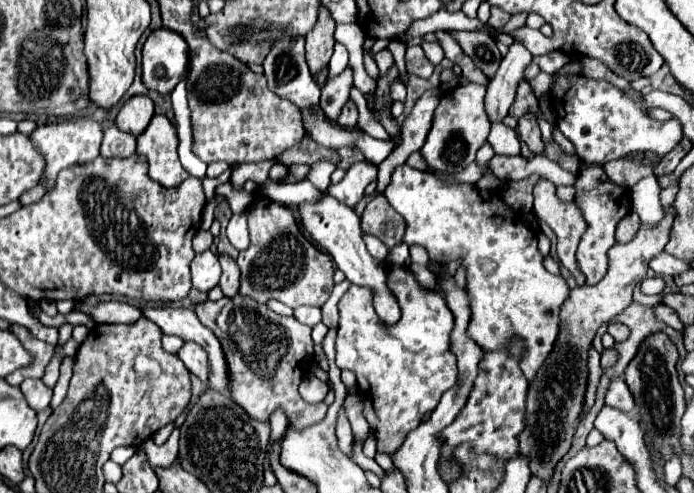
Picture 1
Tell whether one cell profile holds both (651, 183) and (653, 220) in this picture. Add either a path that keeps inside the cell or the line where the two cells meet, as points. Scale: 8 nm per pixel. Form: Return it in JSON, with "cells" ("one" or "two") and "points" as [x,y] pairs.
{"cells":"one","points":[[648,202]]}

